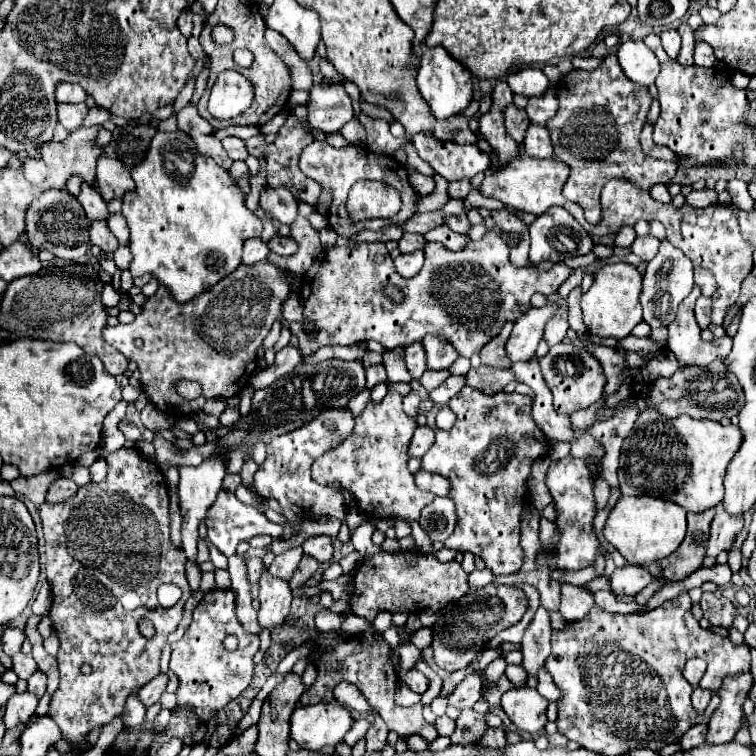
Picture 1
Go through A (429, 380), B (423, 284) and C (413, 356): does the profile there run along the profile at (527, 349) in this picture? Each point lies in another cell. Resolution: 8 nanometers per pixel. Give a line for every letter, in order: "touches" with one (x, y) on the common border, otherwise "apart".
A: apart
B: touches (521, 315)
C: apart

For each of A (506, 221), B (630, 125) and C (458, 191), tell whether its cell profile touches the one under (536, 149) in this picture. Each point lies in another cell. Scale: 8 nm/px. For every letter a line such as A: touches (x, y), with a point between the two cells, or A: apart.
A: apart
B: touches (551, 139)
C: apart

